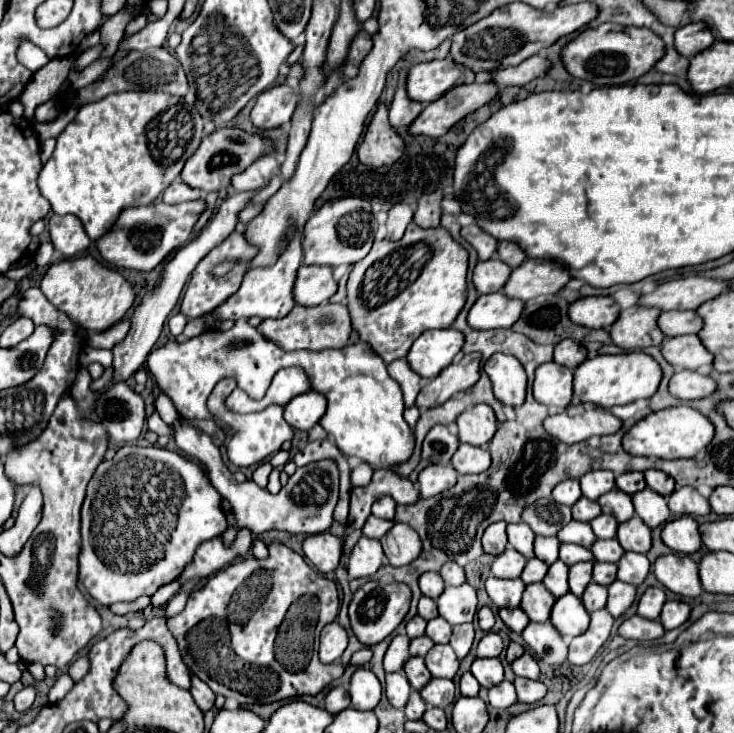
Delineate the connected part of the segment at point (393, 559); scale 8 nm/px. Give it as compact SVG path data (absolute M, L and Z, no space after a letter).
M396 524L380 542L384 546L388 564L392 566L406 566L422 552L420 536L408 524Z

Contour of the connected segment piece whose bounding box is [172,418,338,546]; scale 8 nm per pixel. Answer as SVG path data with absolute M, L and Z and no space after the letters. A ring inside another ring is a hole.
M184 418L174 420L172 426L174 426L176 446L186 456L202 462L202 466L206 468L206 472L210 476L212 486L232 506L232 514L236 518L236 524L228 526L226 532L222 534L224 546L232 546L232 542L236 540L236 534L242 528L248 528L252 532L252 538L256 538L258 534L262 534L266 530L284 530L290 534L320 534L332 526L332 522L334 522L332 514L334 514L334 508L338 502L338 468L334 462L320 460L320 462L308 464L304 468L298 468L294 472L294 476L290 476L288 484L282 486L282 490L276 496L272 496L266 488L258 488L250 480L246 480L244 484L238 484L234 480L232 472L224 466L224 462L220 458L220 450L212 444L212 440L206 432L202 432L194 424L184 422ZM292 486L294 486L294 500L292 500Z

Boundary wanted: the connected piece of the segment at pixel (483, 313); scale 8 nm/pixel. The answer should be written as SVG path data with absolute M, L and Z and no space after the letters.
M502 292L482 294L468 314L468 324L472 328L512 328L512 324L522 316L524 302L512 300Z

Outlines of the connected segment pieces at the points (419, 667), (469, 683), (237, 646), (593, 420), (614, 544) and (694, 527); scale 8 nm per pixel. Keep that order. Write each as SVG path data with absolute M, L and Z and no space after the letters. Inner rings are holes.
M410 658L404 664L404 672L406 672L406 678L408 678L408 682L410 682L410 686L414 690L422 690L422 686L426 686L428 680L432 678L428 674L428 668L424 666L424 660L422 658Z
M464 672L460 678L460 692L462 696L478 696L480 684L478 680L472 676L472 672Z
M270 542L268 558L264 560L246 558L228 564L226 568L210 576L202 588L190 594L184 612L168 620L168 628L178 640L184 664L188 664L190 672L200 680L204 680L214 690L214 694L232 698L238 702L238 706L270 704L298 696L316 696L332 680L344 674L342 664L326 666L318 660L320 628L336 620L338 606L340 600L334 580L318 576L306 564L306 560L286 544ZM238 588L240 588L240 602L232 602L232 594L238 594Z
M570 404L564 412L548 416L544 426L554 438L566 444L576 444L590 436L616 434L622 428L622 420L596 404Z
M616 538L614 540L596 540L592 546L592 552L598 562L618 562L624 554L624 548L620 546L620 542Z
M688 516L668 522L662 530L662 540L676 554L694 554L702 548L698 522Z

